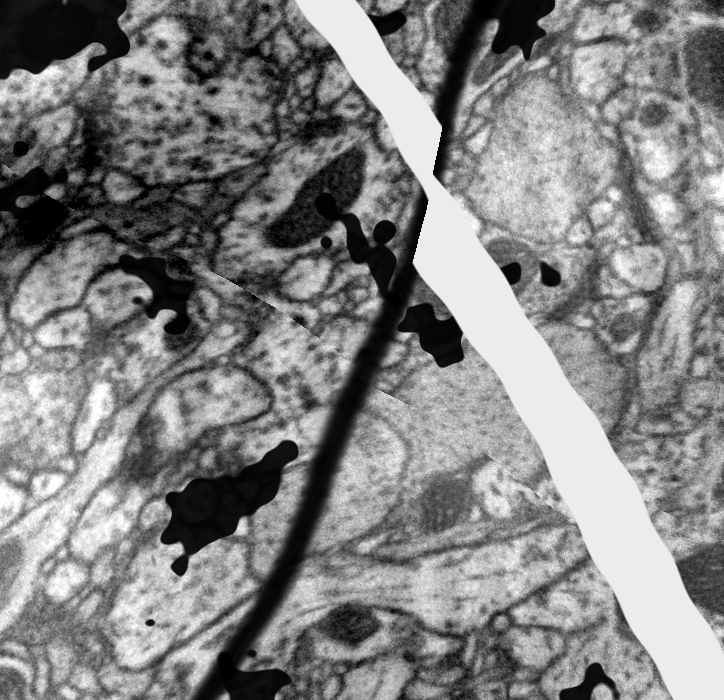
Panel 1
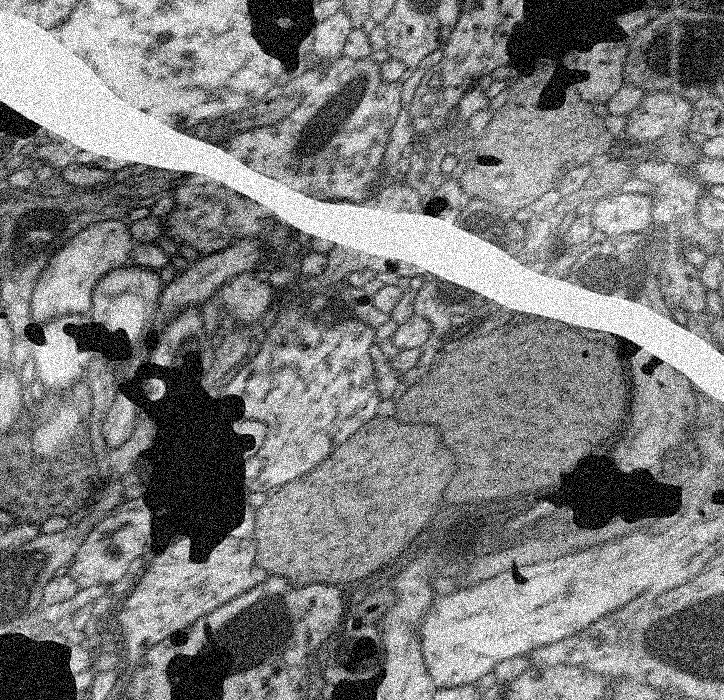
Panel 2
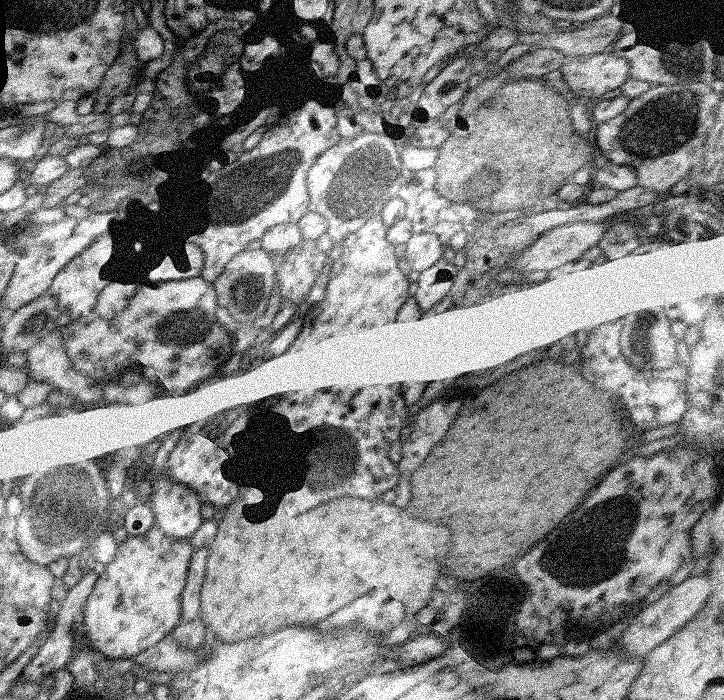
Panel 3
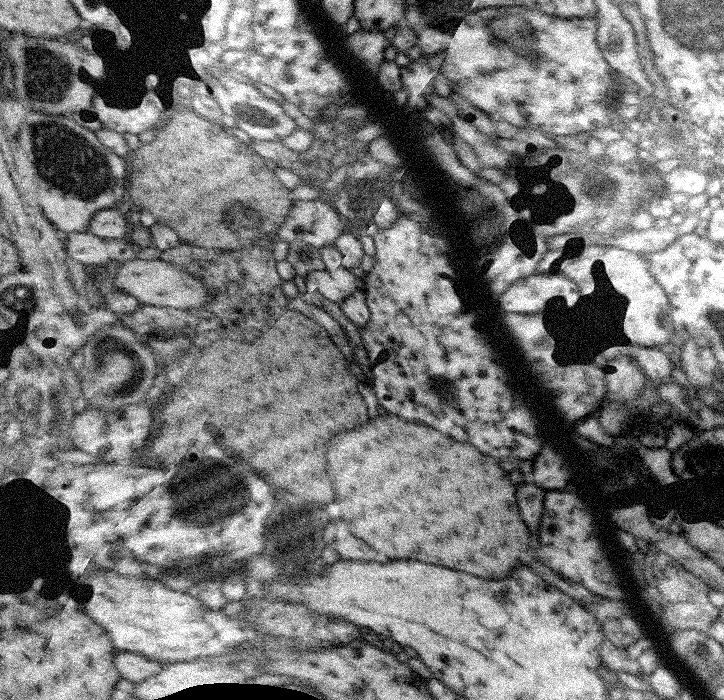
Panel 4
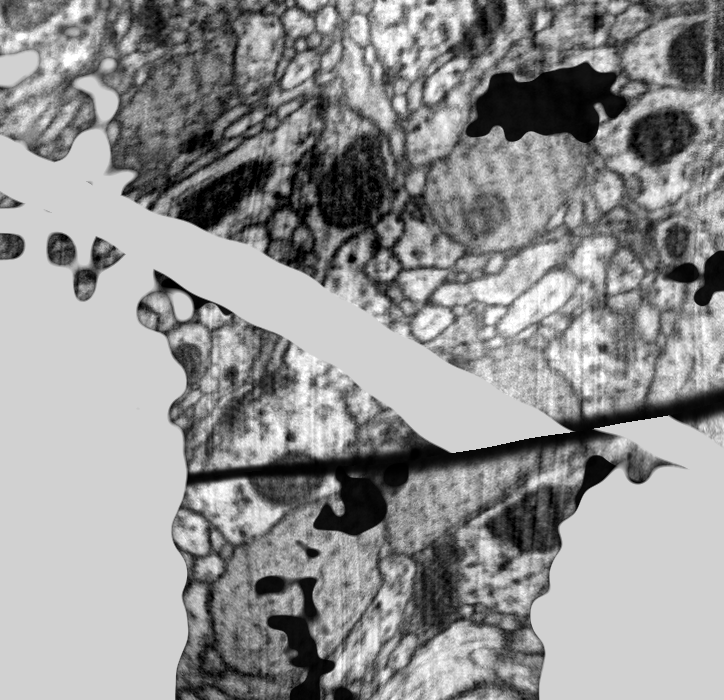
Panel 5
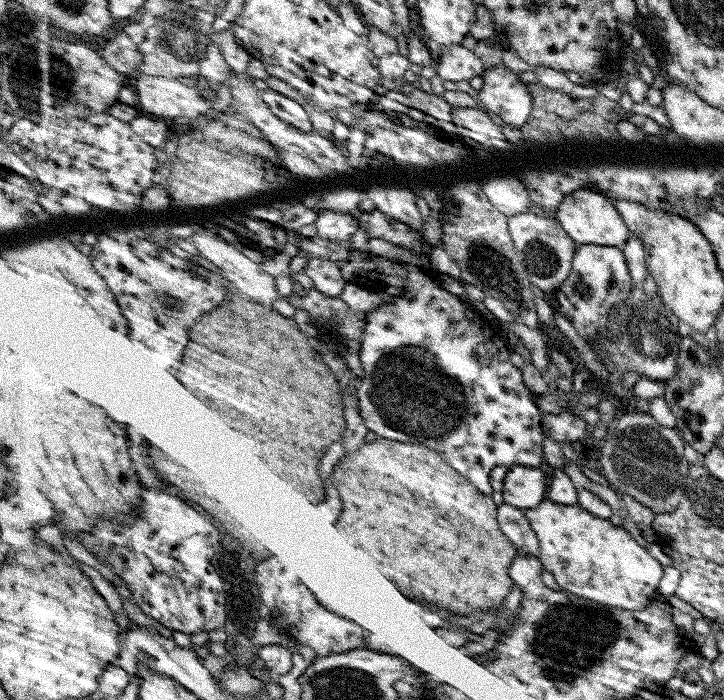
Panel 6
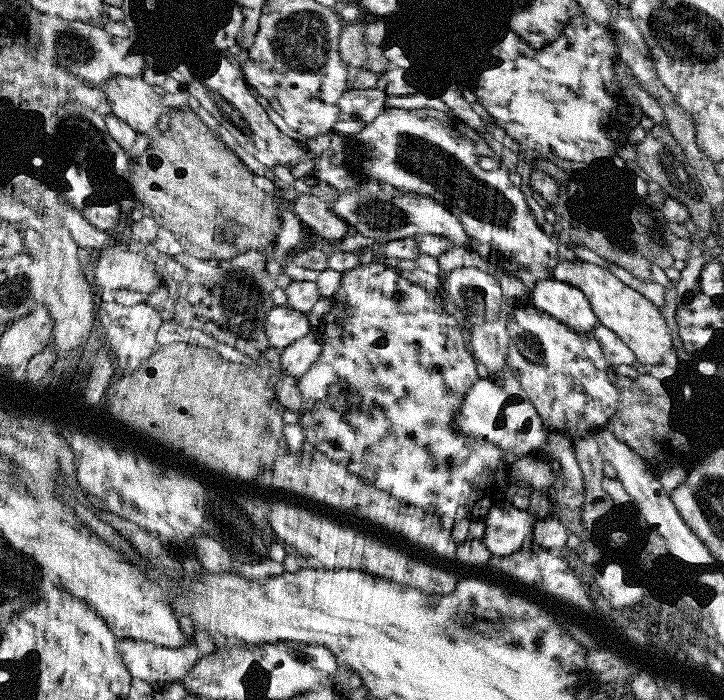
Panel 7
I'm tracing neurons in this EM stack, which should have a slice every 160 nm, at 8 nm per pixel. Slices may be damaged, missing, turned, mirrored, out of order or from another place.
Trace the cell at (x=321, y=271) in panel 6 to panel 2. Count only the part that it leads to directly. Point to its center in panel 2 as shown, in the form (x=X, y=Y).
(x=407, y=337)

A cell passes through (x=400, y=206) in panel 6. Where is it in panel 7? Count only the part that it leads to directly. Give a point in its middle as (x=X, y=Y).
(x=385, y=394)

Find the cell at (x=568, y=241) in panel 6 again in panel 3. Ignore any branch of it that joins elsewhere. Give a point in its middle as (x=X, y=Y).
(x=245, y=283)

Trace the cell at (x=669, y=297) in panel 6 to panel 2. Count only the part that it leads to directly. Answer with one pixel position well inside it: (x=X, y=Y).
(x=99, y=246)

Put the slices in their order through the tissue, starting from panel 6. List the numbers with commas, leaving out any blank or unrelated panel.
6, 5, 3, 4, 7, 1, 2

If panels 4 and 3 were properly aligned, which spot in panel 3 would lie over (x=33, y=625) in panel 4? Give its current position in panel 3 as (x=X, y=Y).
(x=685, y=636)

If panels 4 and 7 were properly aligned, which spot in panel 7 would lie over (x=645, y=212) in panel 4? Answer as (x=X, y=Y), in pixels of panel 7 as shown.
(x=646, y=249)

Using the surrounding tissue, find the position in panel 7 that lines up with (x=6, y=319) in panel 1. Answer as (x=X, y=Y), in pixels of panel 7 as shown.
(x=667, y=344)

